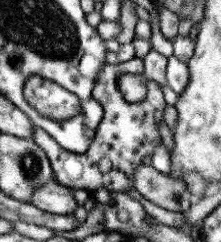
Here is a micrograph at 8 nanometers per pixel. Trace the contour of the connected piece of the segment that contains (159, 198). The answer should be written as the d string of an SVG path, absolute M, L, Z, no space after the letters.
M141 164L135 170L133 187L144 200L170 212L183 213L192 203L184 183L156 171L151 165Z

